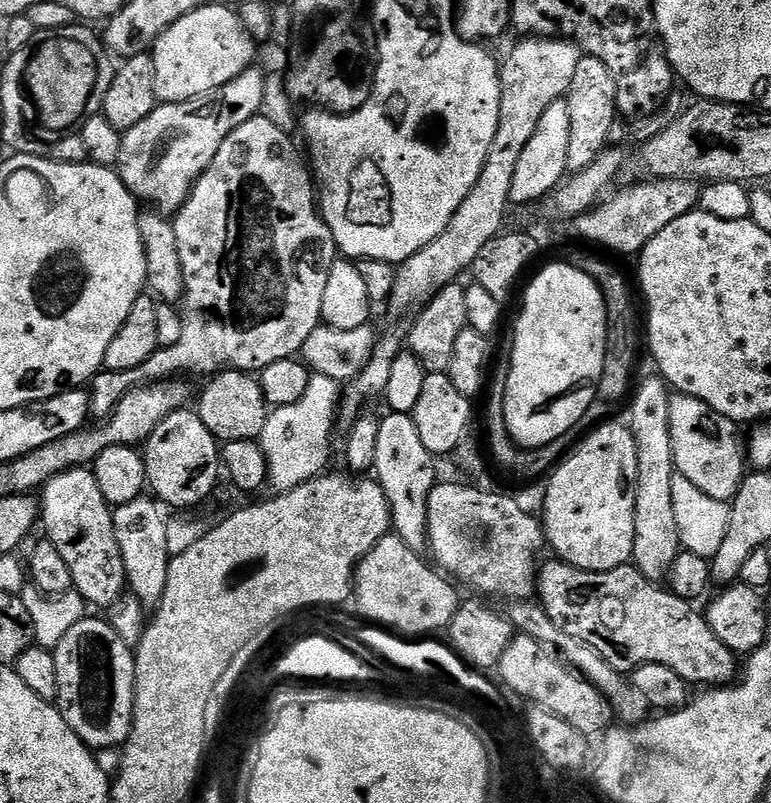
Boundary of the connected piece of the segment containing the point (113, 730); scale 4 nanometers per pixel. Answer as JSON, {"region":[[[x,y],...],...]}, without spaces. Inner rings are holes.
{"region":[[[85,618],[67,632],[54,649],[58,662],[55,703],[62,718],[93,750],[119,749],[132,733],[136,697],[136,658],[107,619]]]}

